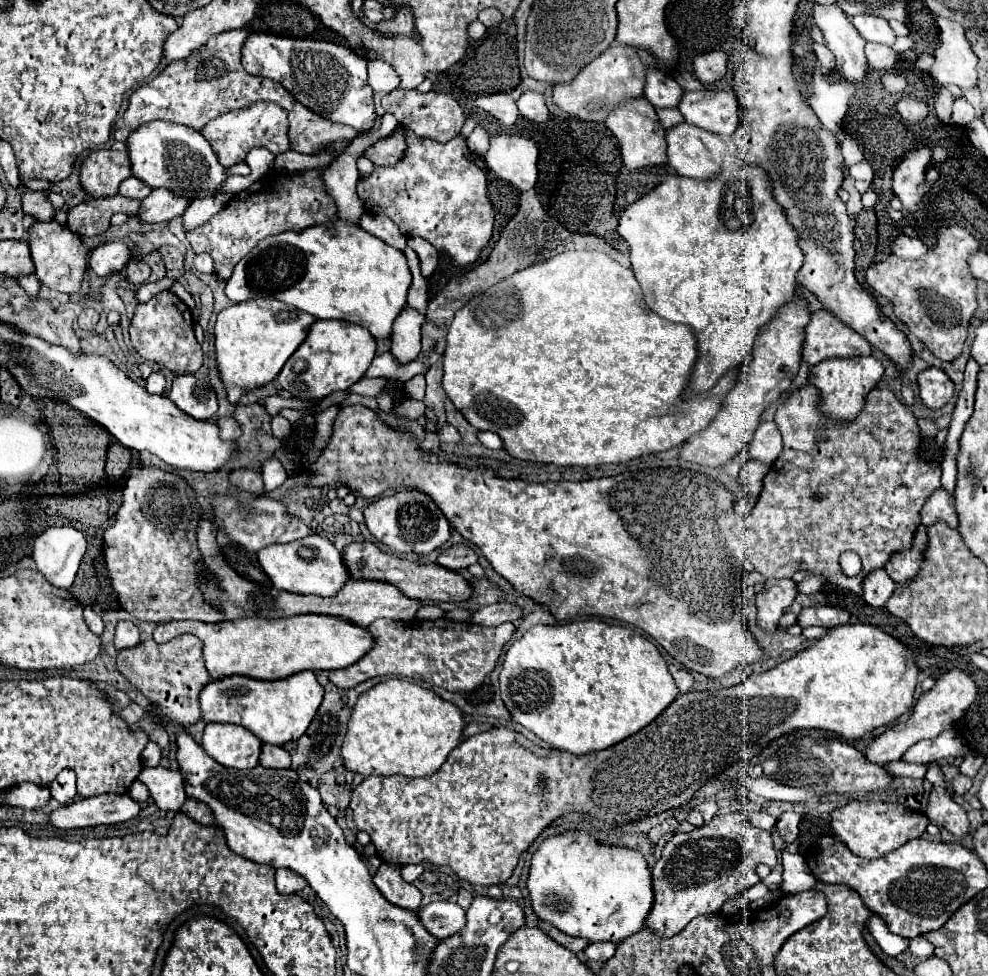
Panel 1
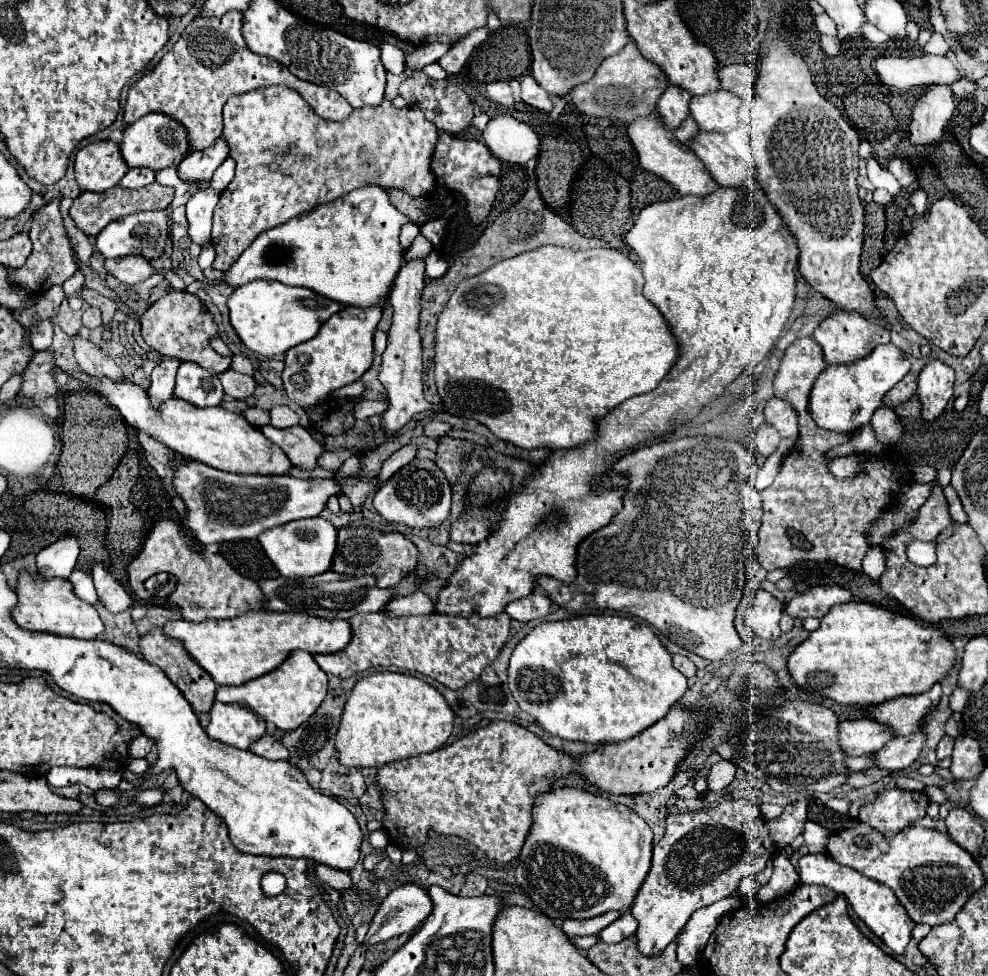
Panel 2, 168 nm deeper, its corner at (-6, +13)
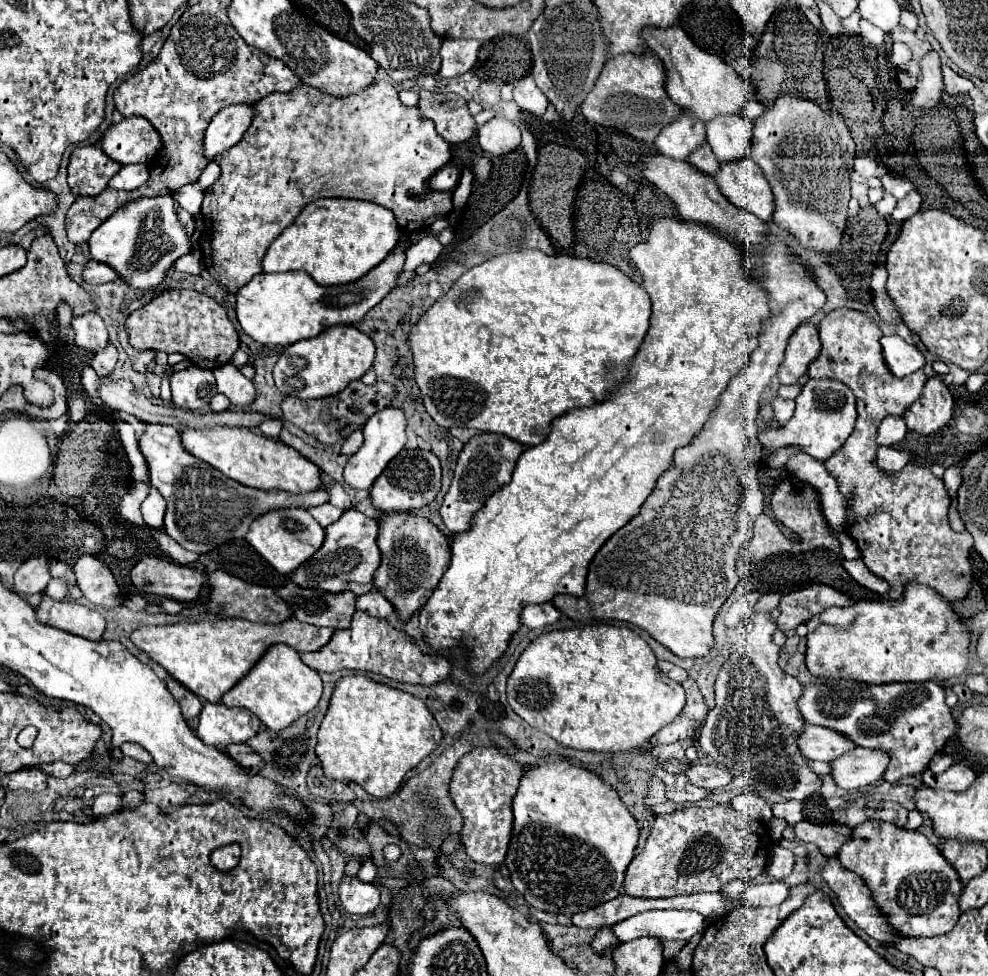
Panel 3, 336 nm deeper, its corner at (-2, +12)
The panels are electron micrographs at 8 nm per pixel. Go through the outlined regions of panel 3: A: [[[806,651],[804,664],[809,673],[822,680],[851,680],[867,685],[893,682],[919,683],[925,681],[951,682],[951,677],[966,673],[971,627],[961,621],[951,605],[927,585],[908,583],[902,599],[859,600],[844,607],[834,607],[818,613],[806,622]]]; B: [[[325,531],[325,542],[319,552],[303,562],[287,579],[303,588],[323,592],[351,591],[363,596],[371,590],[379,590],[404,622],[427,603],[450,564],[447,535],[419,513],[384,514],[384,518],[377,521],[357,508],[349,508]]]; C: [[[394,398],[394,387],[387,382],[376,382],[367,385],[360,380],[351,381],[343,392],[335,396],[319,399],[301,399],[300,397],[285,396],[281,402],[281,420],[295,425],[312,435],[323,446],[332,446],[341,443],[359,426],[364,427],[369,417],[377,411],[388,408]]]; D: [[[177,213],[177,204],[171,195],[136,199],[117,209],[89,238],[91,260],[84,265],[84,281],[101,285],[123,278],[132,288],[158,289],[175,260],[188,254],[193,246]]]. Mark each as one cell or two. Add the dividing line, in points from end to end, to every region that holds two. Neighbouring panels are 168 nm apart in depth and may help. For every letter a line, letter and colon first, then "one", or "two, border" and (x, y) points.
A: one
B: two, border (379, 521), (376, 544), (381, 558), (374, 572), (375, 588)
C: one
D: two, border (91, 259), (93, 258), (108, 264), (120, 277)

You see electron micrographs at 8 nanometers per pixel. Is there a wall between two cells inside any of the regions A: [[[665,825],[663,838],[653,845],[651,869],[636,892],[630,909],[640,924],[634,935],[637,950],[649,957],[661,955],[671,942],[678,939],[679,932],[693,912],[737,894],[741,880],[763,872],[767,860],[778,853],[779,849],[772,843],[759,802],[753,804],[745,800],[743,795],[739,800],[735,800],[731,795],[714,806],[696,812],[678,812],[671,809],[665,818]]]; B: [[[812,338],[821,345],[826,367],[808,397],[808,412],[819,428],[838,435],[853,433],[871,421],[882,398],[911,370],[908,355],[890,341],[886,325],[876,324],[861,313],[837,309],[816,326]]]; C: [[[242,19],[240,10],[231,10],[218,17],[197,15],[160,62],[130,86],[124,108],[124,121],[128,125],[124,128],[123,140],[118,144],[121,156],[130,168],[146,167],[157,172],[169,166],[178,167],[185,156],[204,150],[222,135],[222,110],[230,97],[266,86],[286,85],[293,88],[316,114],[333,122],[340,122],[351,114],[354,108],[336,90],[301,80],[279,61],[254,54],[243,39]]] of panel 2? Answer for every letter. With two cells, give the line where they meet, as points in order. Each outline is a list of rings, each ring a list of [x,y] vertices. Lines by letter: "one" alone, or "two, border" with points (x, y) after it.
A: one
B: two, border (889, 341), (882, 342), (865, 357), (851, 363), (826, 365)
C: two, border (128, 123), (146, 113), (168, 115), (186, 133), (190, 152)

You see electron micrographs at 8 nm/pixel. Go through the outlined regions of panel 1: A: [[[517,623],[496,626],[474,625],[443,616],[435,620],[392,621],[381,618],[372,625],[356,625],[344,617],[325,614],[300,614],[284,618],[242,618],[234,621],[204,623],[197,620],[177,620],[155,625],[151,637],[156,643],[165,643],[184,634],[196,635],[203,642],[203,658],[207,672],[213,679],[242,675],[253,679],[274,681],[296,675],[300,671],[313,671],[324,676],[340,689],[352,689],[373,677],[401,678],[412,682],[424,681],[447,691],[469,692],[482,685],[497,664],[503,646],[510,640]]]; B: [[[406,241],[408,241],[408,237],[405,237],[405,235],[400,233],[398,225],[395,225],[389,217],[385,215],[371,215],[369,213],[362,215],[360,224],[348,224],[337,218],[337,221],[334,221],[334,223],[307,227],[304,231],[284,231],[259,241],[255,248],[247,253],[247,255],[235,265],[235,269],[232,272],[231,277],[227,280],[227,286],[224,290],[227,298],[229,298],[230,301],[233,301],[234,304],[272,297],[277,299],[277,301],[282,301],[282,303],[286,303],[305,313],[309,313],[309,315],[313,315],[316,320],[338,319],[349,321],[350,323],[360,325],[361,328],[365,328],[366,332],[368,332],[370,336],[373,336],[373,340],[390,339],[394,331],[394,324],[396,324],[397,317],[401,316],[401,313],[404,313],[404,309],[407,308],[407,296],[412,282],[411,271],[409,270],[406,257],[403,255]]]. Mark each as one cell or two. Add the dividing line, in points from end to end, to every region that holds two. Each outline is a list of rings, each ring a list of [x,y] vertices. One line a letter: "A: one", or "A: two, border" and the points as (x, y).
A: two, border (368, 626), (375, 641), (368, 652), (343, 668), (319, 669), (316, 672)
B: two, border (360, 223), (365, 230), (402, 252)

